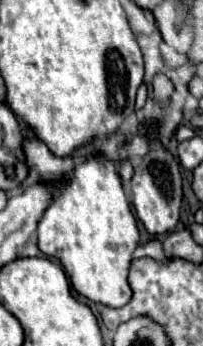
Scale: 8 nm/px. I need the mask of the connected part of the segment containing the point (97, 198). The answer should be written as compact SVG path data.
M35 137L31 141L25 141L23 149L27 155L29 169L39 171L39 181L51 181L51 183L61 181L65 185L63 193L59 197L55 197L51 207L45 211L41 223L37 225L39 249L63 265L73 289L81 297L85 297L93 303L115 307L115 309L127 305L131 301L131 295L133 295L129 281L127 281L127 275L129 275L133 251L139 245L139 229L137 229L137 219L131 211L131 205L127 201L127 195L123 191L123 185L121 185L121 179L119 179L115 165L111 161L103 159L101 155L91 155L93 153L91 147L79 149L71 157L55 157Z

